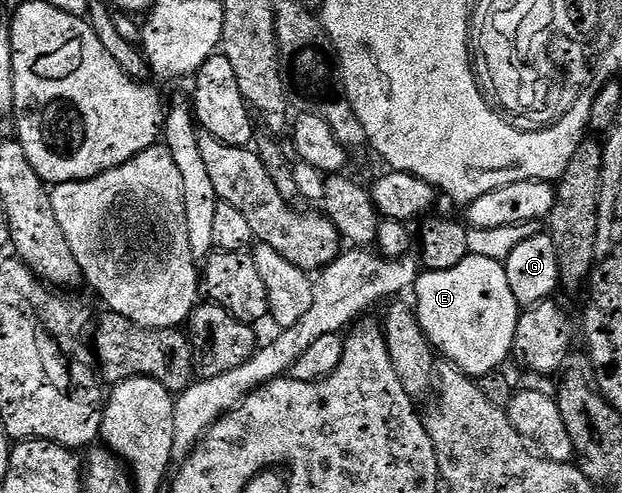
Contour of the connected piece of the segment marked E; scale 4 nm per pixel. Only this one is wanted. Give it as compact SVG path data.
M468 254L467 258L448 271L424 270L415 281L413 294L413 303L423 331L432 344L442 354L444 351L451 358L448 360L460 371L472 377L482 377L504 366L507 354L512 354L515 345L515 330L519 324L521 308L513 297L513 289L509 289L507 269L500 260Z

